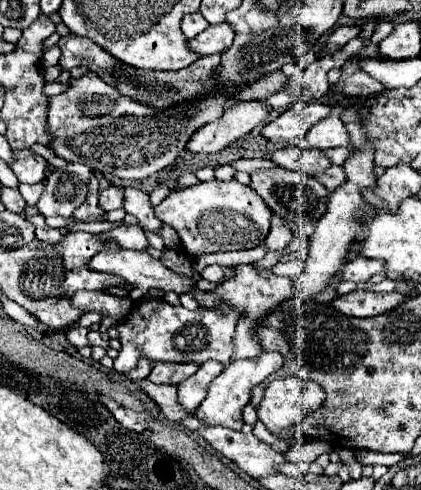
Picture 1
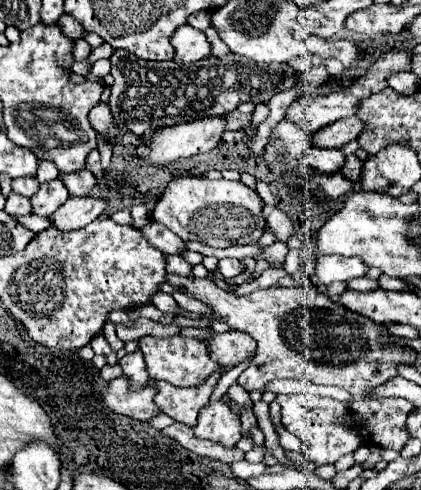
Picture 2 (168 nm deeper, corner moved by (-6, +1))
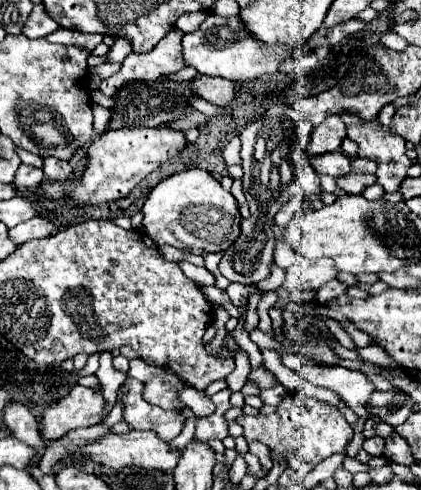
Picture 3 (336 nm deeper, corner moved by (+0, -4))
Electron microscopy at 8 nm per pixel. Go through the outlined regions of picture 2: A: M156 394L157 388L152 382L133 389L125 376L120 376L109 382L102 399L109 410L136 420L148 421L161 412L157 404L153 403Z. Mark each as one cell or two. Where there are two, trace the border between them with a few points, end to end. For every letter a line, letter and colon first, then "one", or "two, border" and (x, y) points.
A: one

